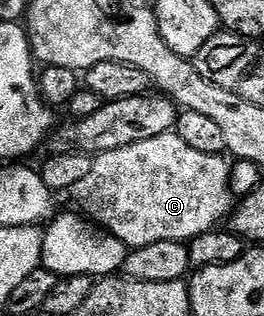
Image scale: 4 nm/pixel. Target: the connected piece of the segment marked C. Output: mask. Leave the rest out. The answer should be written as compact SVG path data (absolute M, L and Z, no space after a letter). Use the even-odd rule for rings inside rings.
M170 131L163 135L155 135L155 139L143 139L143 143L131 143L131 147L119 147L119 151L107 151L99 153L93 157L93 166L91 171L87 171L84 179L79 179L79 183L75 183L75 187L71 190L71 197L78 205L76 208L94 225L100 227L104 232L115 235L115 239L119 239L130 250L139 247L147 247L151 243L163 243L164 241L184 241L186 243L201 237L204 233L214 232L218 228L217 225L221 220L230 216L231 210L235 205L235 196L230 189L230 162L225 162L226 158L221 155L207 155L203 151L195 151L195 147L187 147L187 143L183 143L183 139L179 139L176 131Z

